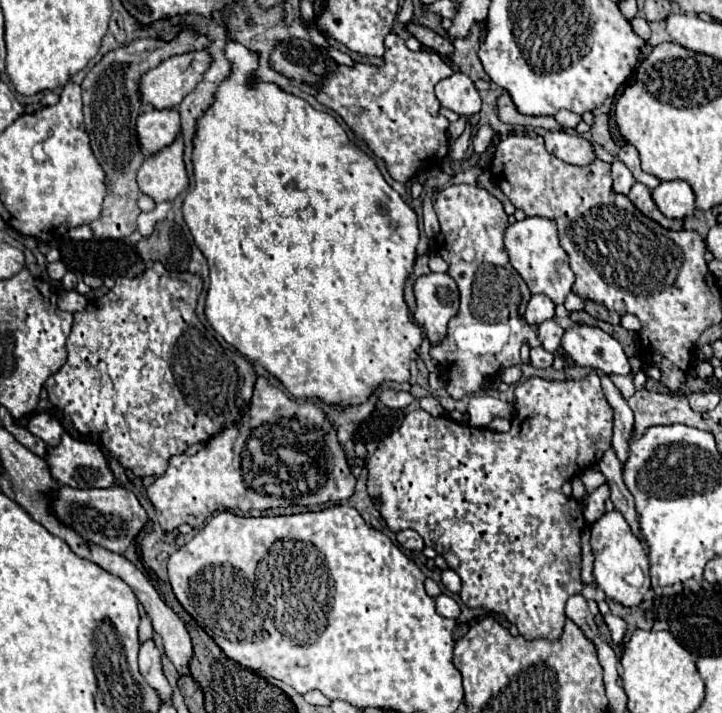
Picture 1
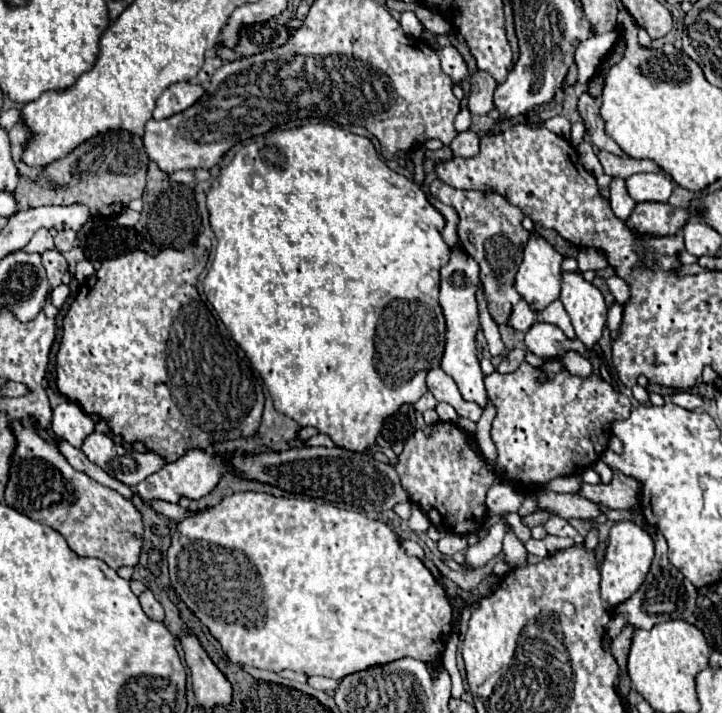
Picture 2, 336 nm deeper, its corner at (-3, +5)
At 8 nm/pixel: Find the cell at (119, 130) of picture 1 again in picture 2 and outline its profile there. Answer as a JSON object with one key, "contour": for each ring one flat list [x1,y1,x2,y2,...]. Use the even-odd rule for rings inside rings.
{"contour":[[124,130,106,132,78,146,68,156,48,164,42,174,38,174,38,178,20,178,14,196,18,210,50,204,70,206,82,202,88,204,92,214,116,216,120,208,128,206,130,200,142,198,146,188,146,166,148,154,144,150,142,138,132,136]]}

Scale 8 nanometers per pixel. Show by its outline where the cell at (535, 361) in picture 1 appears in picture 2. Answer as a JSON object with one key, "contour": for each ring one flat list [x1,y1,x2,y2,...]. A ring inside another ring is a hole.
{"contour":[[510,350,504,358,502,358,502,362,498,364,498,372,500,374,508,374,508,372,514,372,516,368,518,368,518,364,522,364,524,362,524,350]]}

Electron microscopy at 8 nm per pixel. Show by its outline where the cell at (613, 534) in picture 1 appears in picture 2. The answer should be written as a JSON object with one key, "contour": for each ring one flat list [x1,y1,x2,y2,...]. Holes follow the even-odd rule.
{"contour":[[616,522,610,530,606,556,600,566,600,574,602,574,600,594,602,594,602,598,606,602,610,602,612,606,626,602,626,598,630,598,630,594,634,594,634,590,638,590,638,586,644,582,644,578,650,570,652,558,654,558,654,540,650,538,650,534,646,534,634,522]]}

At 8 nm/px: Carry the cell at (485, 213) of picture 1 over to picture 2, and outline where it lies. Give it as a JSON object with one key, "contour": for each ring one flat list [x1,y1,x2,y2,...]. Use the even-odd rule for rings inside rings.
{"contour":[[438,178,430,184,430,194,440,202,456,208,460,216,460,224,458,224,460,244,480,264,480,280,488,300,488,312,498,324,504,324,512,312,512,306,520,300,520,294,514,288,514,276,522,262,522,252,530,234,522,226,522,218,524,218,522,210,510,204,498,192,458,190,444,184]]}

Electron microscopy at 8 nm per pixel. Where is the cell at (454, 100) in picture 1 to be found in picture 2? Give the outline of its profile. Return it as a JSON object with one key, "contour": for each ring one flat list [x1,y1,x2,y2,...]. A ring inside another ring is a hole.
{"contour":[[454,46,438,48,438,56,440,56,440,62,442,62,442,70,444,70,454,82,460,82,462,78,466,78,466,74,468,74,466,62,462,60,460,52,458,52]]}

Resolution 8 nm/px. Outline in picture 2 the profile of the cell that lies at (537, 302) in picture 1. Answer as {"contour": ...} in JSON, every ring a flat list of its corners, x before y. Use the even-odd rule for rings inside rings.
{"contour":[[520,300,514,308,512,308,512,314,508,318,508,326,512,326,512,330,520,330,520,332,526,332,536,320,536,314,530,310,530,306]]}

